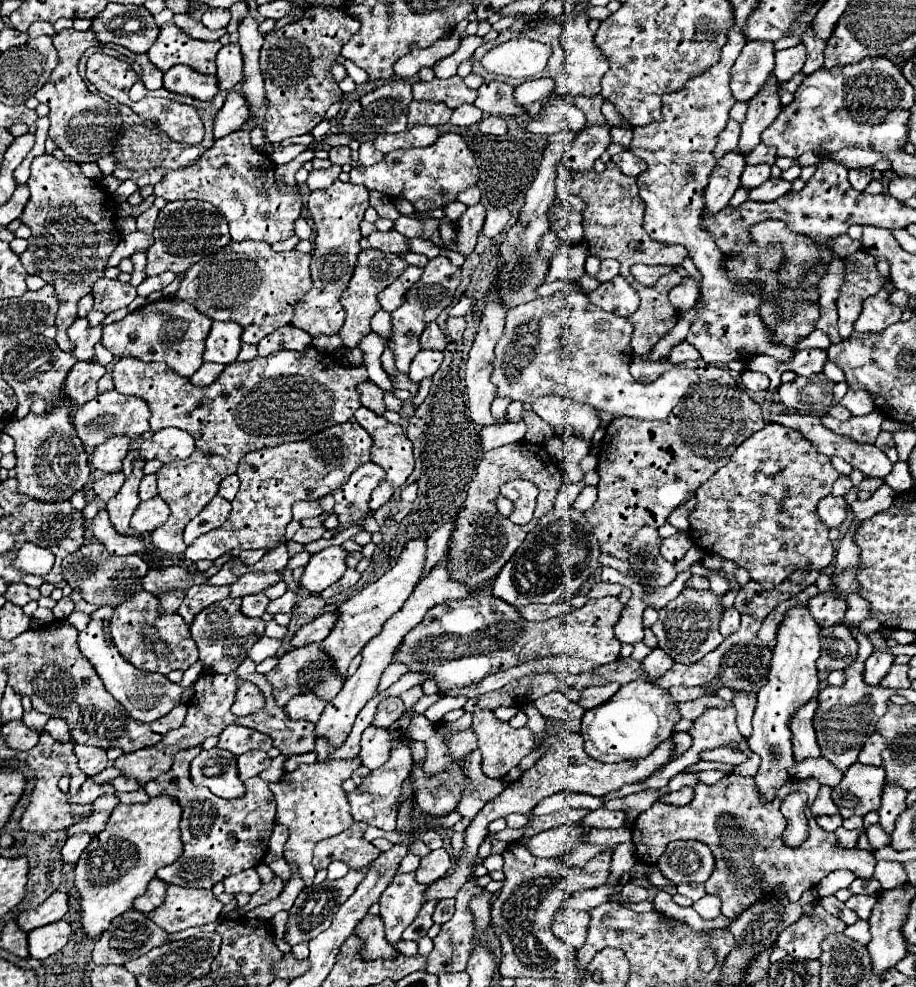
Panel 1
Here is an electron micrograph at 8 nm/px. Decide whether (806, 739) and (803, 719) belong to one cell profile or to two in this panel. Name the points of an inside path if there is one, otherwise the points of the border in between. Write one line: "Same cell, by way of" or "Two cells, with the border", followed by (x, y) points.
Same cell, by way of (803, 729)

